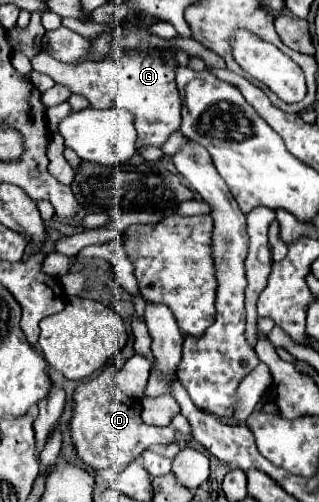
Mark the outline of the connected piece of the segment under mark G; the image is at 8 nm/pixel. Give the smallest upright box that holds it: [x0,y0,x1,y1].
[32,48,180,148]

